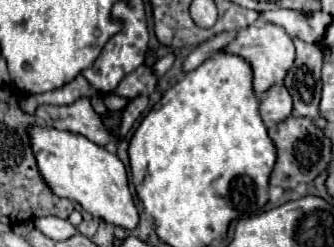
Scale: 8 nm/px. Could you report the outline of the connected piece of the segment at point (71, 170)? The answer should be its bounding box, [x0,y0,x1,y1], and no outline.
[31,126,139,230]

